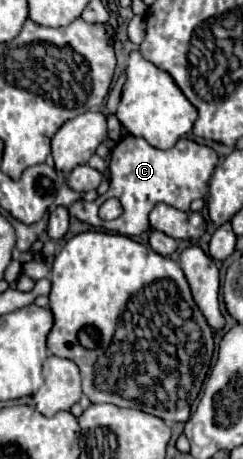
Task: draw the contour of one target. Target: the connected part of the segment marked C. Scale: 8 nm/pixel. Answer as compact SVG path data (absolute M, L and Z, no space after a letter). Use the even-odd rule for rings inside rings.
M125 136L117 142L117 146L111 152L109 190L93 202L75 200L69 208L69 212L77 220L87 222L95 228L103 228L107 232L117 232L117 234L131 236L131 238L141 236L143 232L147 232L151 228L147 216L155 204L165 202L177 210L187 212L189 204L193 200L205 198L209 192L209 178L211 178L217 162L219 162L219 158L217 158L217 152L213 148L209 148L205 144L197 144L195 140L189 140L189 138L181 138L169 150L159 150L159 148L149 146L143 138ZM113 196L119 198L119 202L123 206L123 214L117 220L105 222L97 216L97 210L107 198L113 198Z

